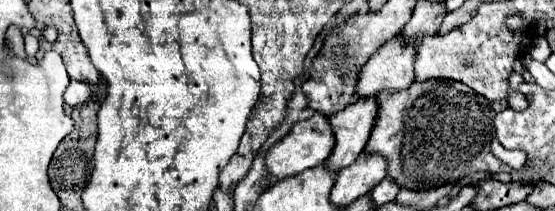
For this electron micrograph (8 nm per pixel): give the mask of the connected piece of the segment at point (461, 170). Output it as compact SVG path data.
M424 80L414 82L408 90L396 90L396 94L378 94L378 120L366 144L366 152L376 152L388 160L388 176L394 178L402 188L410 190L430 190L446 182L462 180L472 172L502 172L504 164L490 152L490 142L494 138L494 110L490 102L456 80Z

